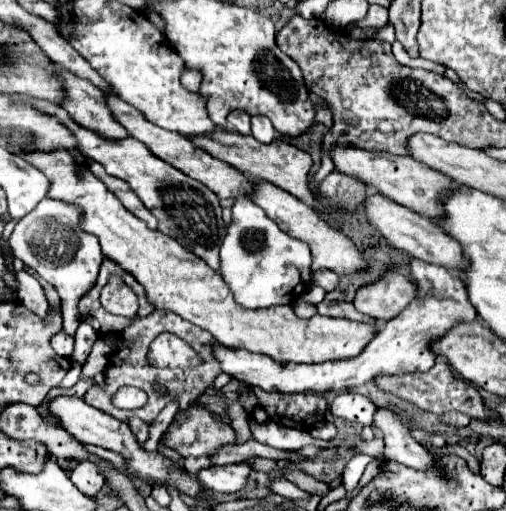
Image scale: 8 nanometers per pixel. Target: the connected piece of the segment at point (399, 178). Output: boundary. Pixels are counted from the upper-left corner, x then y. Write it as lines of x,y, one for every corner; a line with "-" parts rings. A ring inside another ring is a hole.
330,146
330,158
334,162
334,168
346,176
352,176
366,186
378,190
382,196
418,212
428,218
436,218
442,214
442,206
438,204
438,196
446,190
454,188
452,178
428,168
426,164
420,164
412,160
410,156
392,156
386,152
370,152
356,146

